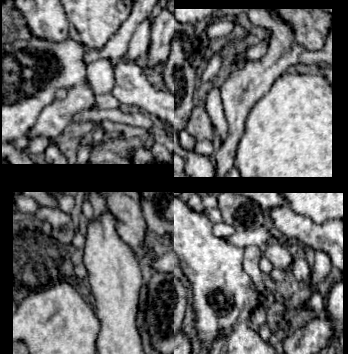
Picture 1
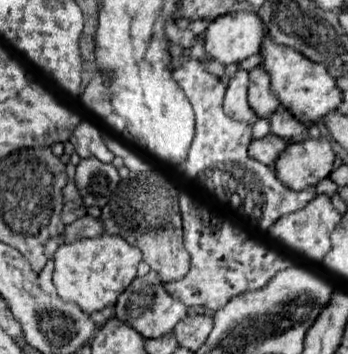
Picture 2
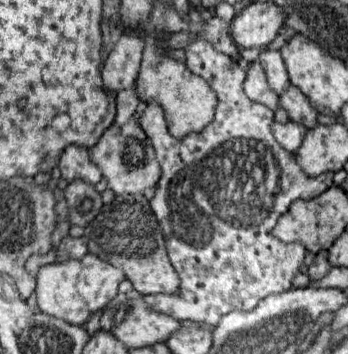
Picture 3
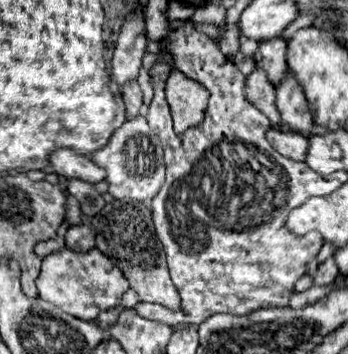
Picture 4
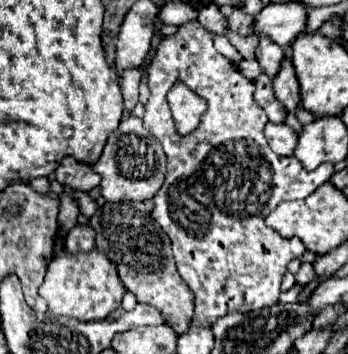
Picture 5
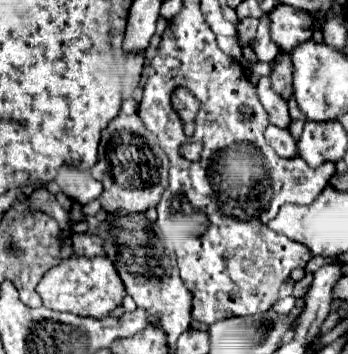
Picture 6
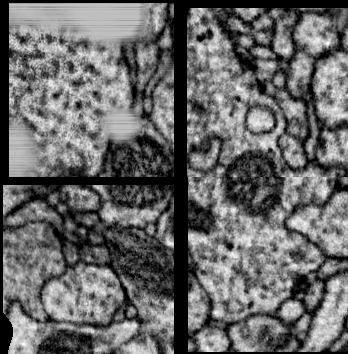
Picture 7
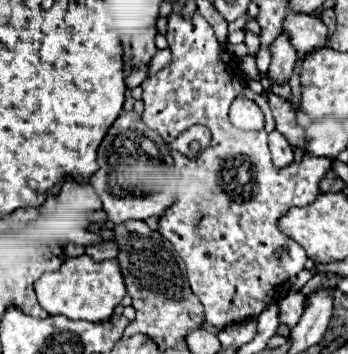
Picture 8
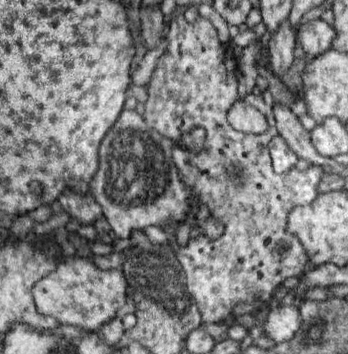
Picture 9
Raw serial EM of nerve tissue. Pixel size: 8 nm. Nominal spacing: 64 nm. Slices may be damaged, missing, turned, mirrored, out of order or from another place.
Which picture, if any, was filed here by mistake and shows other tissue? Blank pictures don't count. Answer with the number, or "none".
1

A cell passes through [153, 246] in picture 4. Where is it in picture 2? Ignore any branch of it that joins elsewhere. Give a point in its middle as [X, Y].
[143, 208]

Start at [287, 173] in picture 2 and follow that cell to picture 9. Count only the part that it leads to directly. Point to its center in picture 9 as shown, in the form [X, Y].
[332, 139]

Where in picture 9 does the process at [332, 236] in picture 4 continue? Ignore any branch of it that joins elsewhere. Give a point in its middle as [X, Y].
[332, 229]

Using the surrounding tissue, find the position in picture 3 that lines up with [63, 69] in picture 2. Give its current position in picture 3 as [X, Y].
[82, 48]

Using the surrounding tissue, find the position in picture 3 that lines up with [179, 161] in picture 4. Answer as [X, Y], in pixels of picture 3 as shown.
[178, 159]

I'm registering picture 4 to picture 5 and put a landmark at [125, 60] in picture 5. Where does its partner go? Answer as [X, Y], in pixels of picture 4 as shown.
[126, 62]

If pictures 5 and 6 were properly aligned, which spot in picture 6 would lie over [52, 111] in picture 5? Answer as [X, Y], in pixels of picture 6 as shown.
[50, 107]

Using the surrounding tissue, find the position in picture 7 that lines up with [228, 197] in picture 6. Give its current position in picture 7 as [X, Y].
[241, 196]

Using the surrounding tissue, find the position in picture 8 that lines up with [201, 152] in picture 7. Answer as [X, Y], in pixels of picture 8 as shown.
[187, 143]

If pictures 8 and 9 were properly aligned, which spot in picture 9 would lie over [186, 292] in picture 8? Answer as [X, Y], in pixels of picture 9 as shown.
[182, 294]

